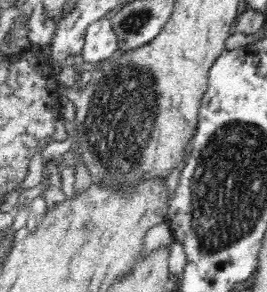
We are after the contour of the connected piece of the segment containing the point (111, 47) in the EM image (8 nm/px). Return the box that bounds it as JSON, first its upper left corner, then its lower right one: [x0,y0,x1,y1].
[80,16,118,63]

